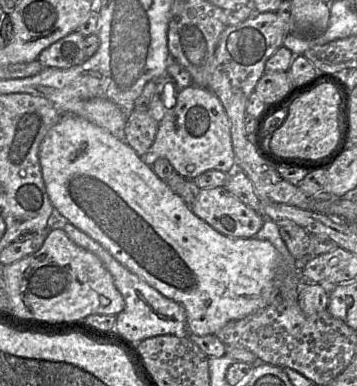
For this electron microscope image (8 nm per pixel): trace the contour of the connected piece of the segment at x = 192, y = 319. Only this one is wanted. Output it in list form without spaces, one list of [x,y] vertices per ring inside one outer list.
[[[63,114],[41,142],[39,161],[54,209],[101,244],[125,268],[163,296],[180,303],[185,309],[189,333],[216,335],[228,322],[263,309],[278,298],[281,258],[269,241],[230,238],[214,230],[171,191],[133,148],[105,129],[82,117]]]

